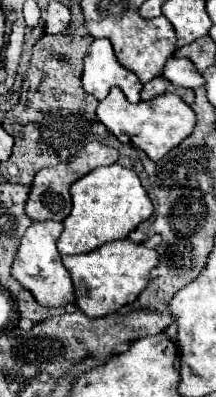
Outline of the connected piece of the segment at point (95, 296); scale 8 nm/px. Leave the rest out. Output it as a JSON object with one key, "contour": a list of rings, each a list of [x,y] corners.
{"contour":[[[120,239],[114,243],[106,243],[90,253],[66,255],[62,257],[62,263],[70,271],[74,283],[74,305],[86,317],[104,317],[118,311],[122,305],[132,303],[144,291],[152,277],[152,269],[158,263],[158,253],[142,243]]]}

